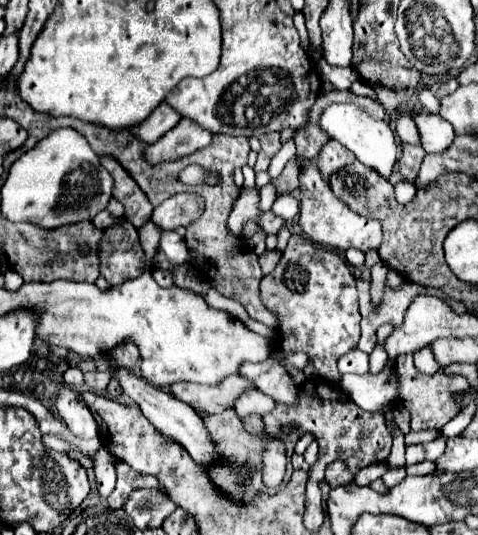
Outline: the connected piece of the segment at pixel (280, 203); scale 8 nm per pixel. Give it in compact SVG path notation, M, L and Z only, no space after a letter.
M291 195L277 197L275 203L273 203L273 213L279 215L279 217L283 217L285 221L287 221L287 219L293 219L293 217L297 215L297 211L299 211L299 203L297 203L297 199L291 197Z

